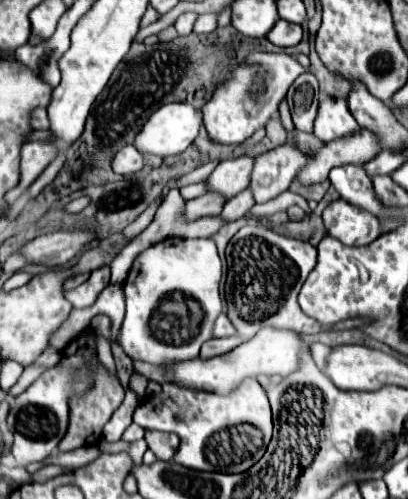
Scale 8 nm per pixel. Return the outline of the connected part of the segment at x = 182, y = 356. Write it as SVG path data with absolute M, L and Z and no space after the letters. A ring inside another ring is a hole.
M168 237L146 251L142 251L134 263L132 269L124 281L124 293L126 293L126 317L120 329L118 343L126 351L128 357L146 361L152 365L172 365L182 363L198 357L198 351L204 341L212 339L214 321L222 311L222 301L218 293L222 277L222 261L216 251L216 243L212 239L180 239L180 237ZM164 321L170 321L172 327L164 329Z

